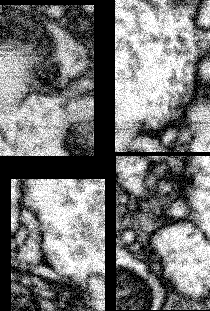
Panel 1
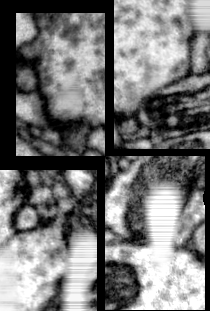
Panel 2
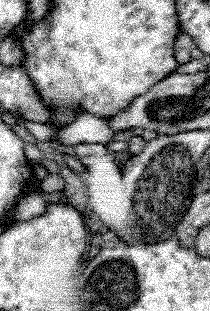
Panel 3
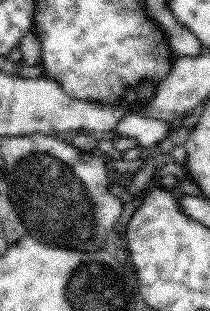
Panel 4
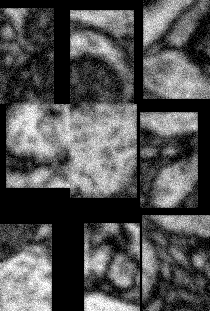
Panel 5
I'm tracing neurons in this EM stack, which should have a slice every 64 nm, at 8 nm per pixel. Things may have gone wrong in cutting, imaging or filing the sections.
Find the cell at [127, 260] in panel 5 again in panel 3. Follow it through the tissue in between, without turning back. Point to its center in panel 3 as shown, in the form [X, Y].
[184, 44]

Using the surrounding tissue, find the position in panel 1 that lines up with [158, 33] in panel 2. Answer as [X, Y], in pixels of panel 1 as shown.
[72, 217]

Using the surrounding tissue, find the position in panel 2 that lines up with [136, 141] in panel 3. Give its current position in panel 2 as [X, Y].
[138, 140]

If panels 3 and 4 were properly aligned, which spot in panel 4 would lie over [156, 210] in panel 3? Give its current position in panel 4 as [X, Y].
[55, 212]

